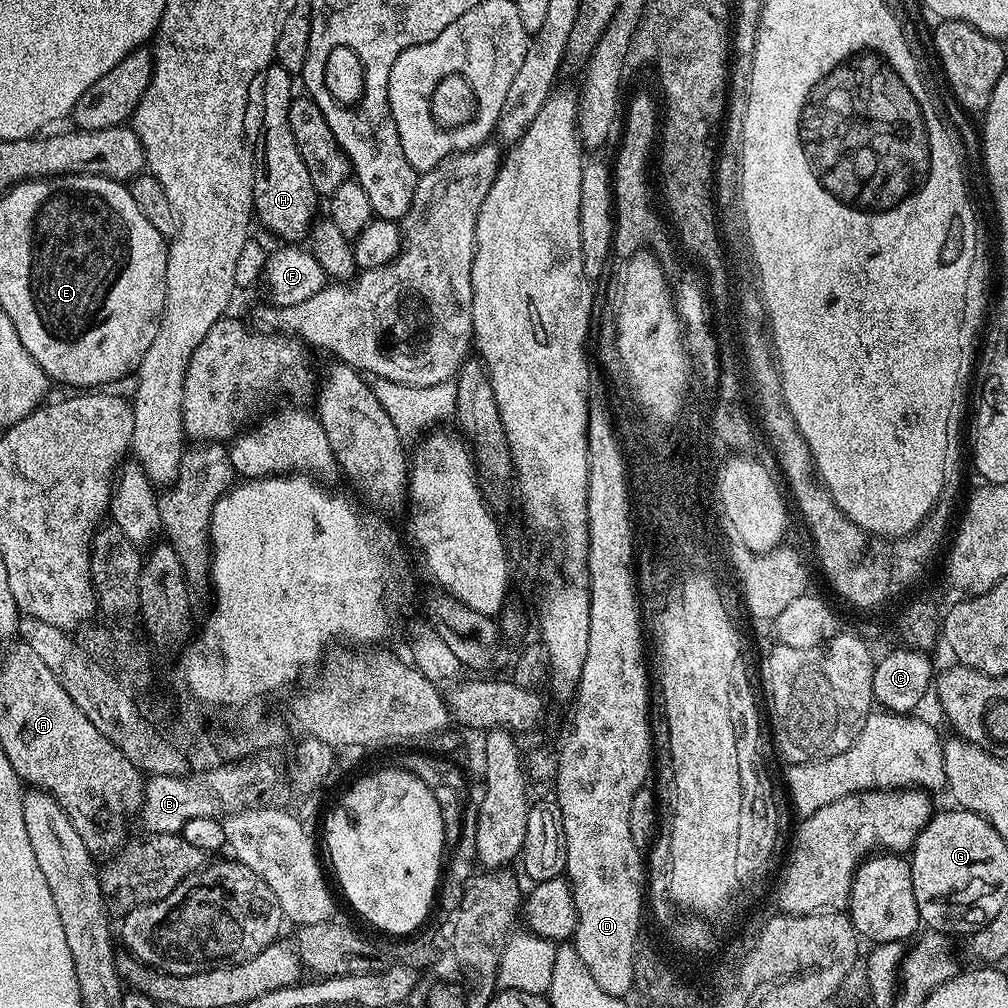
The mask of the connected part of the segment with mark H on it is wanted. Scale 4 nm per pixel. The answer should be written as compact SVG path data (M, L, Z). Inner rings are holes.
M273 66L264 73L258 88L258 96L260 92L260 100L264 103L264 109L260 112L260 141L254 144L254 212L259 223L261 220L284 242L303 241L318 216L318 194L314 190L314 182L310 182L306 162L302 162L302 154L298 154L298 142L294 142L294 134L290 130L290 106L294 99L292 80L293 73L279 66Z

